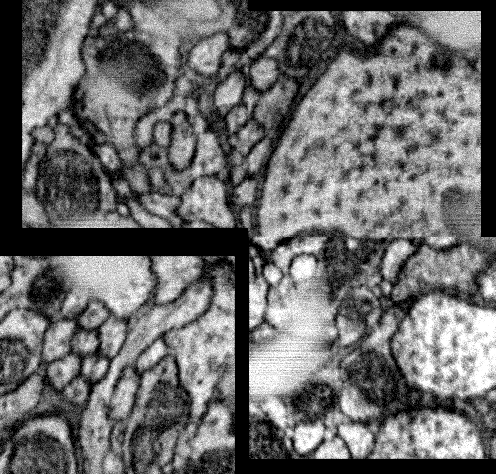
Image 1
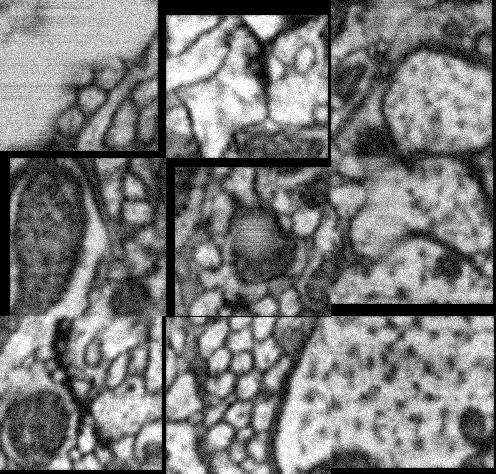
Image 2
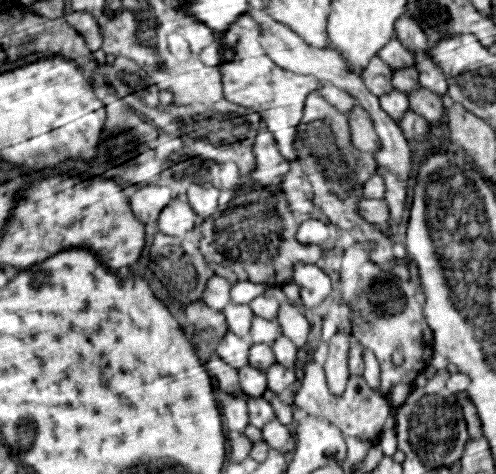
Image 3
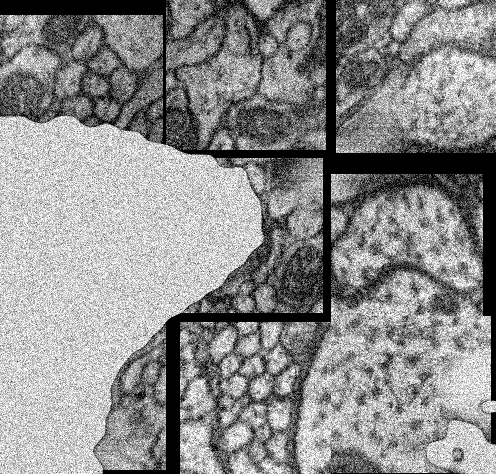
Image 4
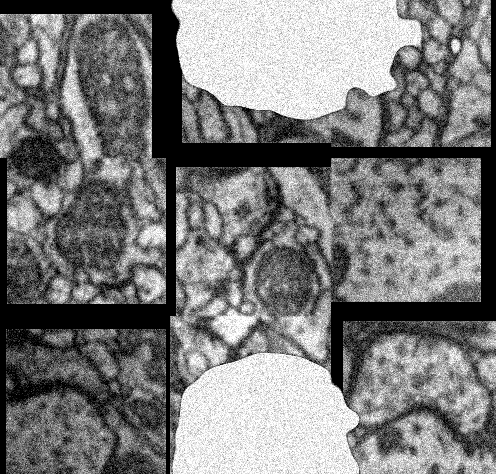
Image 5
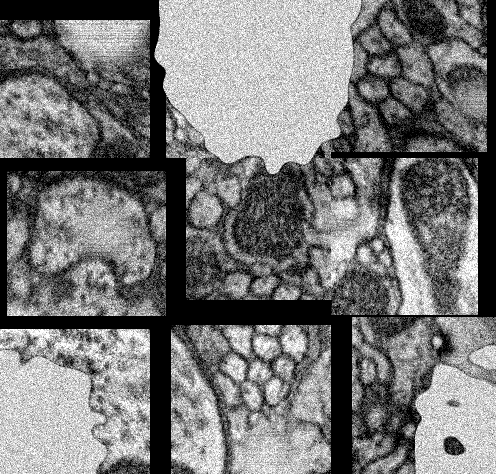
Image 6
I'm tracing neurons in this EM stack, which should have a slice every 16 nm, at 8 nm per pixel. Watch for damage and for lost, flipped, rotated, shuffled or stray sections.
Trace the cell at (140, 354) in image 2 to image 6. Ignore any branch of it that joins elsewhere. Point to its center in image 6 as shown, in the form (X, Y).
(366, 369)

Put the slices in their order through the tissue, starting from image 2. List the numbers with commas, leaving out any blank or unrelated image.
2, 3, 5, 4, 1, 6

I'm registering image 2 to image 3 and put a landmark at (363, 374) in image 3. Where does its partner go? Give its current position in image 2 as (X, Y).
(126, 375)

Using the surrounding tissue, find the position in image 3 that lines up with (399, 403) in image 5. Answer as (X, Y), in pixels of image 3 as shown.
(51, 244)

